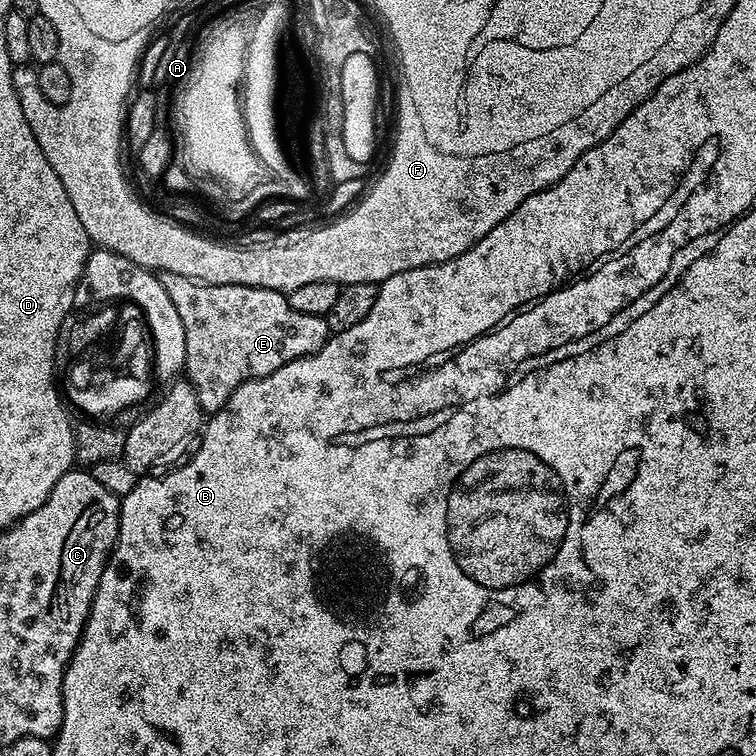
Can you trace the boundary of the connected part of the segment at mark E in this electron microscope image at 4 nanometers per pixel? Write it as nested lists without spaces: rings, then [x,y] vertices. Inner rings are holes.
[[[161,272],[159,277],[162,286],[166,286],[166,294],[170,294],[170,299],[174,301],[178,315],[182,317],[182,327],[186,329],[184,372],[188,383],[198,394],[198,402],[205,413],[215,414],[222,406],[226,406],[230,394],[234,394],[234,390],[238,390],[238,386],[245,380],[257,380],[269,376],[274,374],[274,370],[298,358],[313,356],[328,341],[330,333],[327,319],[294,310],[285,293],[237,284],[205,284],[186,278],[182,274],[169,272]],[[224,350],[238,350],[238,364],[236,362],[222,364],[220,358]]]

